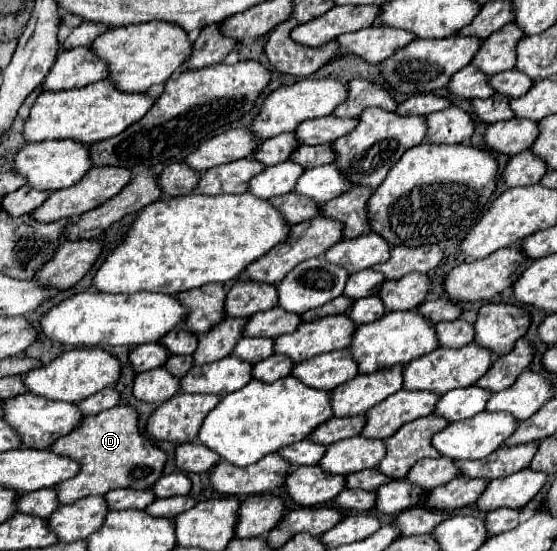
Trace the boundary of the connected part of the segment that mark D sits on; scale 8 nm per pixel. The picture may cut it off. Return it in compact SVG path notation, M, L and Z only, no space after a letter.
M118 404L116 408L102 410L94 416L86 416L78 430L56 440L50 448L56 454L68 456L80 462L80 474L60 486L56 486L60 504L72 504L92 494L106 494L116 488L148 490L160 476L166 464L166 452L152 444L152 440L138 426L138 410Z

